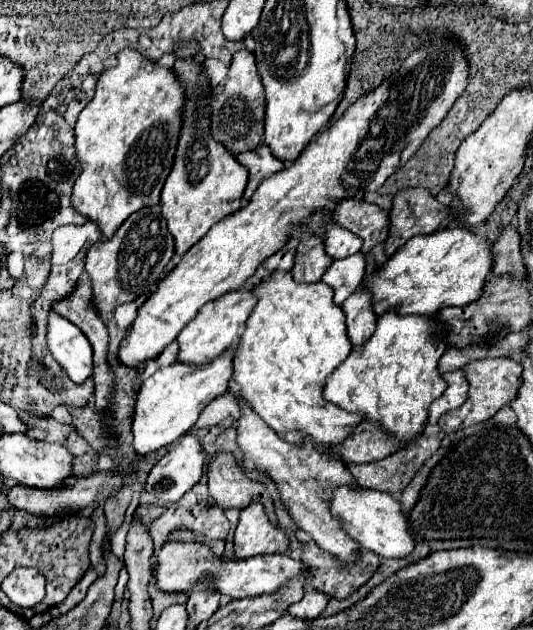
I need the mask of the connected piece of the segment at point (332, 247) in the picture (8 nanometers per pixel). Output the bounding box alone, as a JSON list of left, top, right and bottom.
[326,222,362,258]

